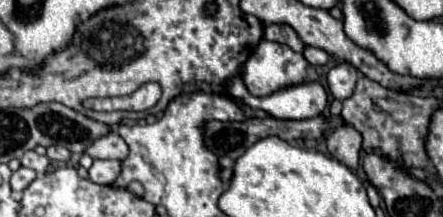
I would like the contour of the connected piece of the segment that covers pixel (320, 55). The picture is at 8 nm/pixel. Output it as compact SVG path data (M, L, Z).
M308 46L308 48L304 50L304 56L306 56L306 60L308 60L312 66L316 66L316 64L326 64L326 62L332 58L326 50L314 48L314 46Z

